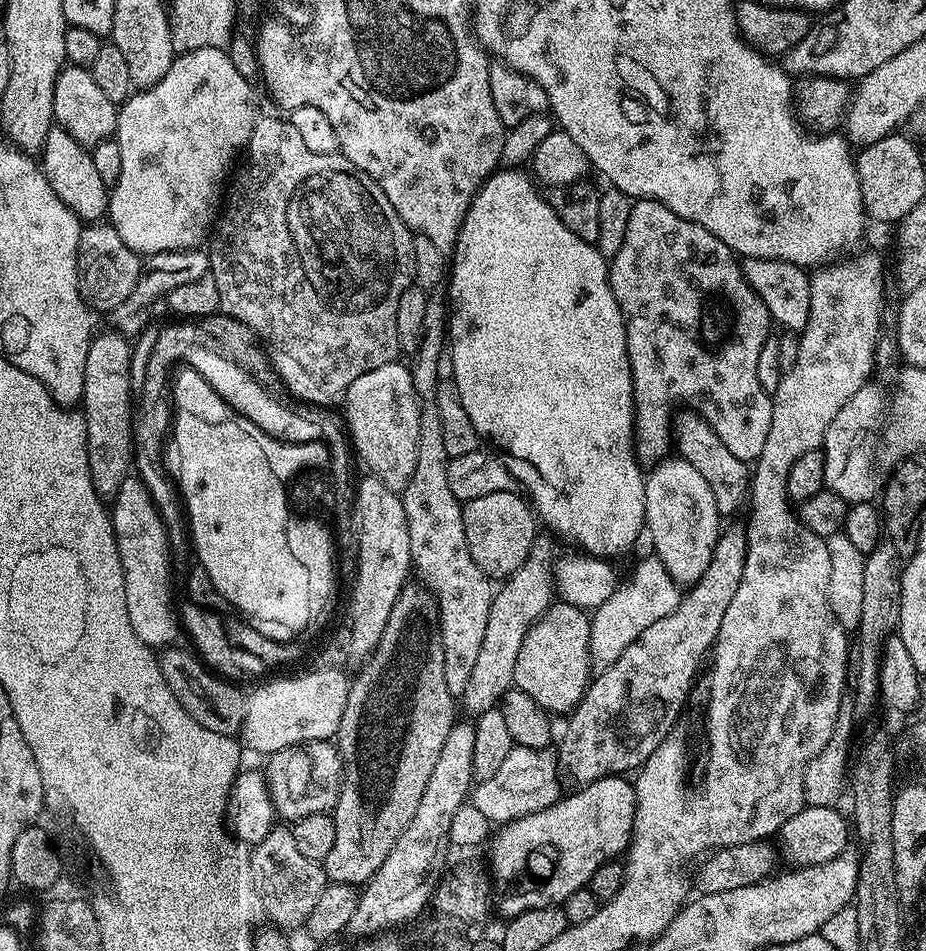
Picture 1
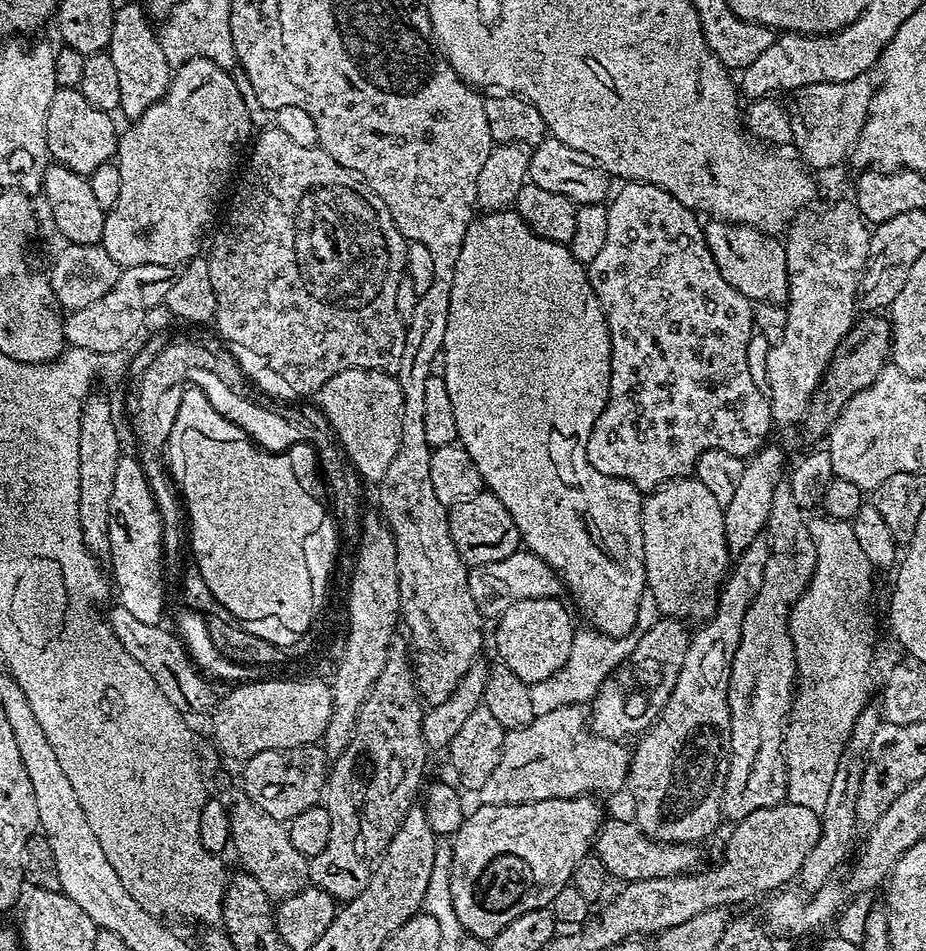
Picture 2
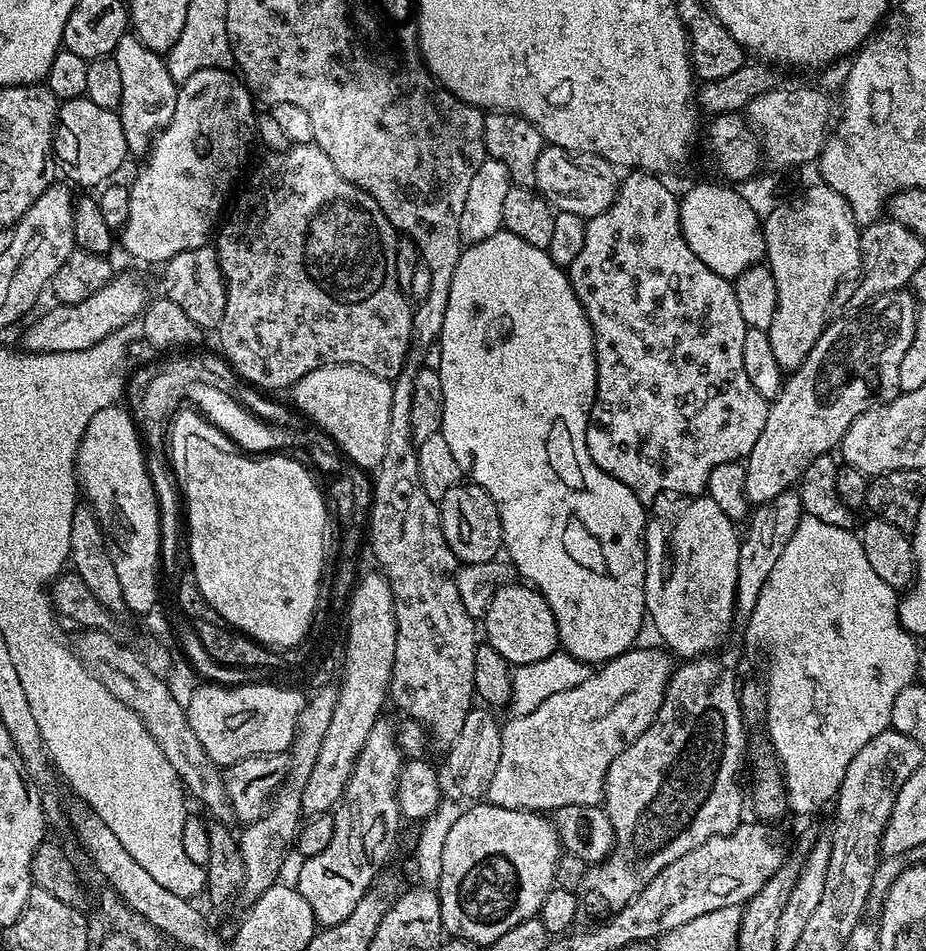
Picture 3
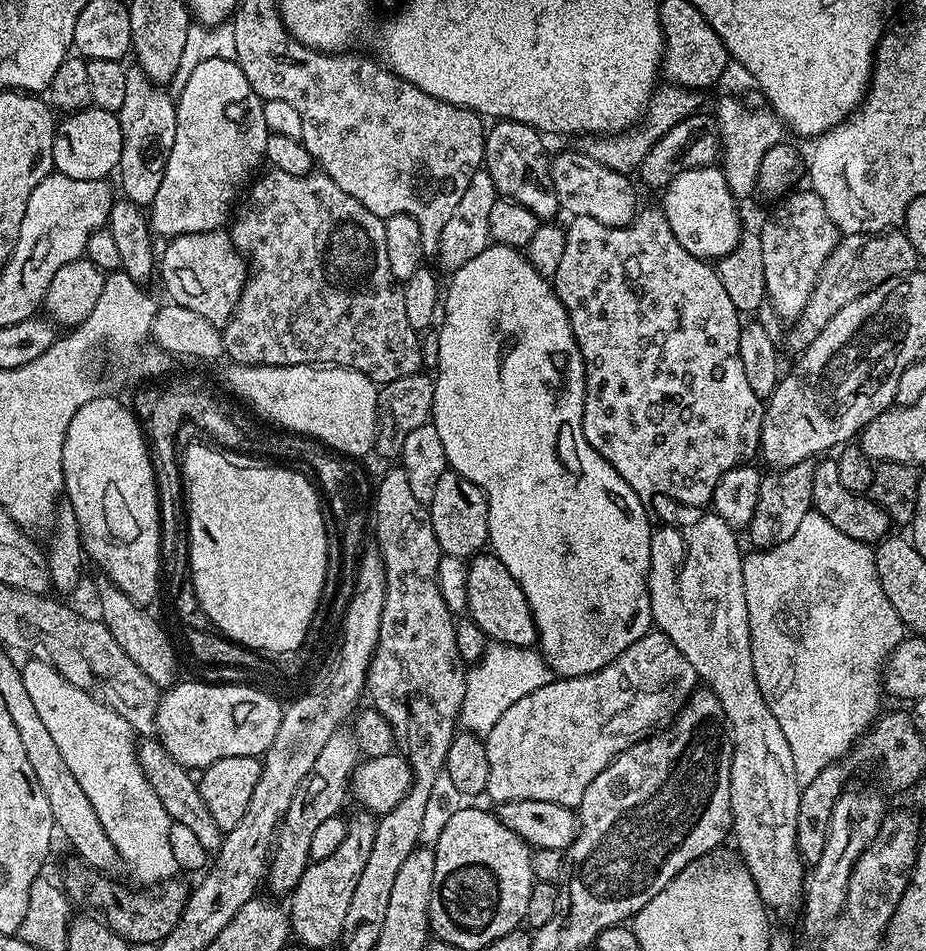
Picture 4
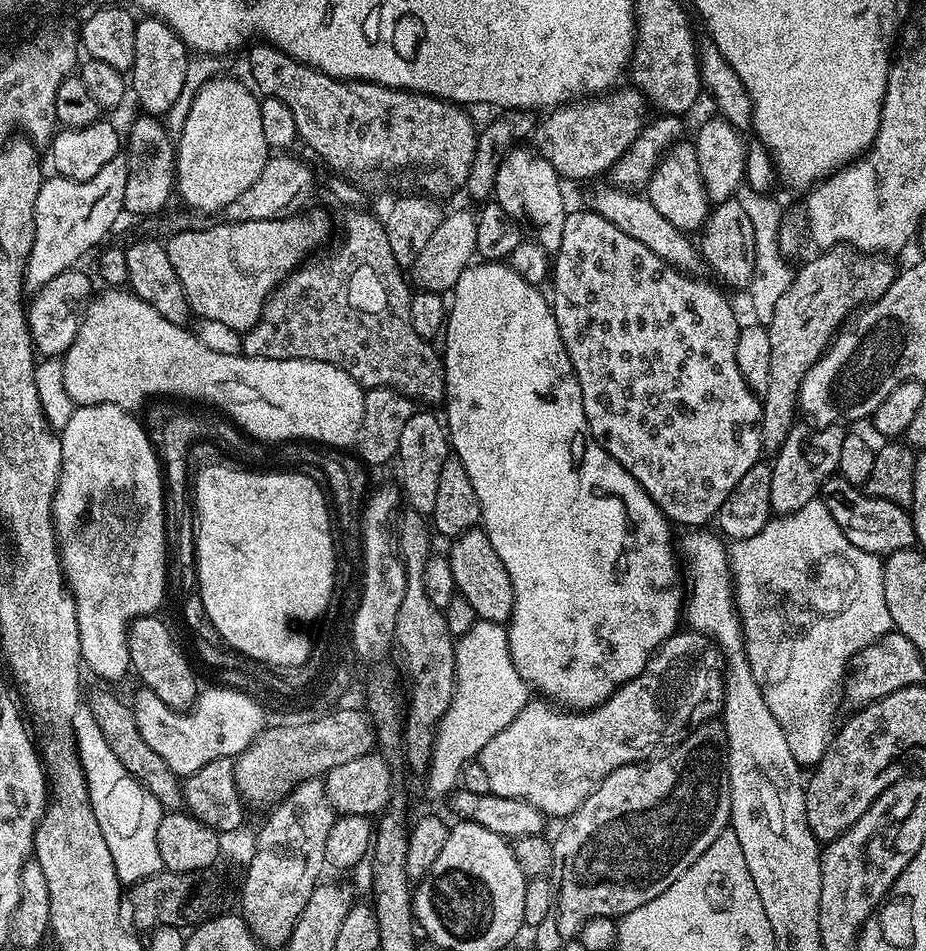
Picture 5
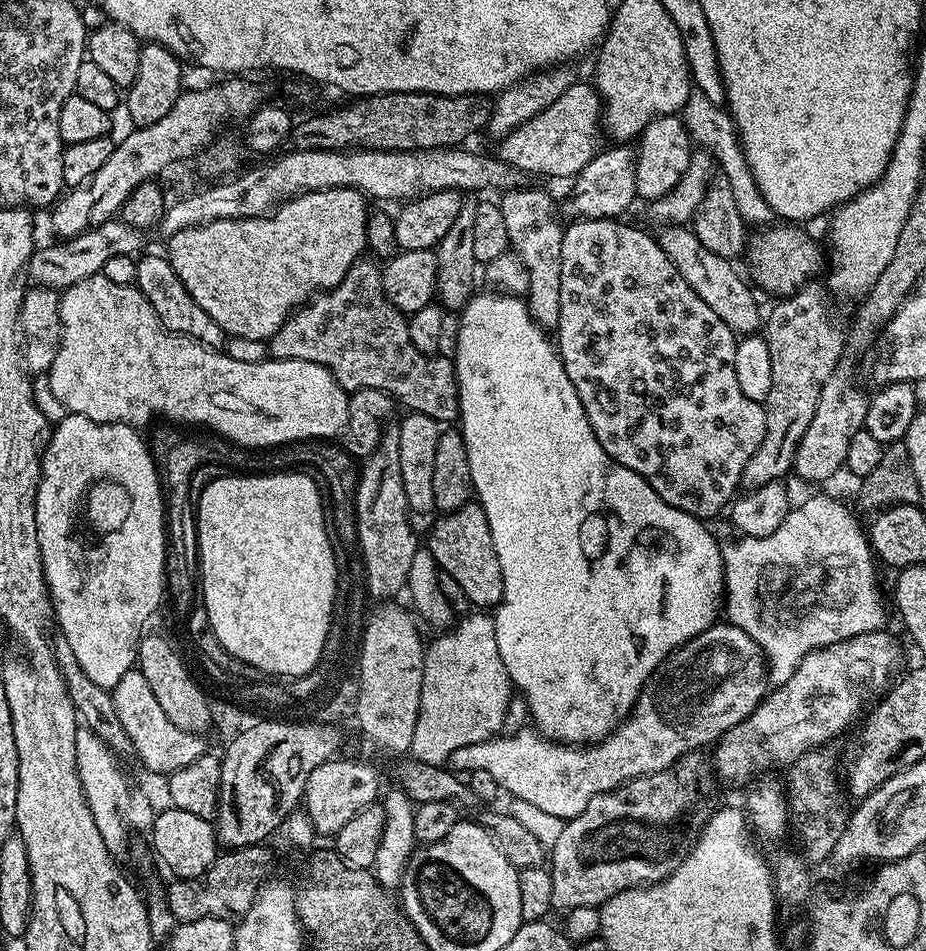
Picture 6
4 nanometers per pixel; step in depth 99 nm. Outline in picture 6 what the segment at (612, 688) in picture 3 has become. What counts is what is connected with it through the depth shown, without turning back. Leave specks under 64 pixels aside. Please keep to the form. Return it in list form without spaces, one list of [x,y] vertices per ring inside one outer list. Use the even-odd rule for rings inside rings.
[[[717,622],[713,624],[712,627],[707,628],[702,634],[698,634],[694,639],[687,640],[682,647],[673,650],[673,652],[656,667],[652,676],[645,682],[644,688],[640,692],[640,697],[636,700],[636,705],[632,707],[630,715],[621,720],[619,726],[616,727],[606,739],[597,740],[587,746],[577,746],[575,744],[550,741],[531,727],[525,726],[519,732],[500,734],[490,740],[474,742],[470,746],[458,746],[458,748],[450,754],[446,764],[451,771],[457,774],[463,774],[463,772],[465,772],[465,774],[474,772],[490,774],[490,778],[494,778],[496,785],[505,793],[509,792],[510,797],[521,800],[522,802],[528,802],[533,806],[538,806],[539,809],[546,811],[548,814],[552,814],[556,818],[567,822],[573,820],[575,816],[586,808],[590,802],[590,798],[594,798],[603,792],[609,792],[618,787],[619,784],[625,784],[628,780],[633,780],[639,776],[649,776],[655,772],[666,770],[675,760],[681,760],[687,752],[707,749],[707,744],[708,747],[715,745],[720,737],[725,736],[734,726],[738,726],[758,707],[758,705],[760,705],[760,701],[764,699],[769,684],[768,666],[764,658],[764,652],[758,646],[758,642],[754,642],[754,638],[750,638],[750,634],[746,634],[738,626],[727,622]]]

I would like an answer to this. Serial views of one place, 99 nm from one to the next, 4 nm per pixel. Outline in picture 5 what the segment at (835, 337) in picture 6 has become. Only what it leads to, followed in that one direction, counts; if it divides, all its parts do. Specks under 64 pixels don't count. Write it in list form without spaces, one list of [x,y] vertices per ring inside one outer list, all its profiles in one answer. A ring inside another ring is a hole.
[[[838,244],[835,248],[821,251],[820,256],[808,260],[795,271],[789,288],[778,301],[774,309],[773,320],[766,325],[770,334],[770,386],[762,394],[762,411],[760,414],[760,442],[765,453],[775,454],[786,442],[786,438],[794,431],[792,424],[798,417],[800,403],[800,387],[802,380],[812,366],[818,363],[820,357],[828,350],[837,331],[845,327],[844,320],[853,315],[861,306],[873,300],[882,298],[896,281],[898,268],[891,264],[884,254],[857,252],[847,244]]]

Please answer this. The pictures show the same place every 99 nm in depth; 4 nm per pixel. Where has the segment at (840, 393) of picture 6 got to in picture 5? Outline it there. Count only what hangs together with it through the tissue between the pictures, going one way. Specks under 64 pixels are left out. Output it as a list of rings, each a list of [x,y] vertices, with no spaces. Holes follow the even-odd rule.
[[[840,426],[812,430],[803,436],[800,430],[794,430],[786,438],[786,442],[775,453],[771,461],[772,482],[770,484],[770,506],[773,513],[788,516],[791,512],[802,510],[806,502],[817,499],[820,488],[838,469],[838,457],[842,450],[842,442],[846,435]]]

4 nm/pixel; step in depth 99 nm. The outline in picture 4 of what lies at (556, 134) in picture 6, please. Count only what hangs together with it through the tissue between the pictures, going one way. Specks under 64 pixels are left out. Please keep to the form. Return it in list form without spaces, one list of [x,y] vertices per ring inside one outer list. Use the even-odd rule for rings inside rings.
[[[664,86],[659,89],[658,94],[653,95],[647,109],[648,124],[633,126],[619,134],[584,134],[579,137],[579,151],[585,156],[594,158],[602,166],[606,166],[615,172],[632,174],[639,169],[641,162],[646,158],[646,154],[674,126],[685,116],[694,116],[701,111],[701,93],[694,88],[678,88],[675,86]]]

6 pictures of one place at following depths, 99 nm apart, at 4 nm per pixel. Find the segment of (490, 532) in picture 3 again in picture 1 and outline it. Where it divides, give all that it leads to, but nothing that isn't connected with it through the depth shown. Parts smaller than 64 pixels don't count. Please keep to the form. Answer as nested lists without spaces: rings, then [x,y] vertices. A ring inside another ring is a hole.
[[[516,490],[482,494],[482,498],[467,501],[462,507],[462,526],[470,558],[492,580],[504,580],[515,573],[526,562],[538,535],[537,517],[529,501]]]

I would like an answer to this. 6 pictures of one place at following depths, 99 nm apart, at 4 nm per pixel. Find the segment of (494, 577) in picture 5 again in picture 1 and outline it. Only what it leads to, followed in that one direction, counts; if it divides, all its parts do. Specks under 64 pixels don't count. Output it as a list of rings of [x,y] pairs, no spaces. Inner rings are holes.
[[[554,602],[529,626],[526,638],[522,638],[512,682],[530,694],[545,712],[568,714],[580,705],[580,699],[594,676],[592,660],[588,656],[591,625],[589,613],[584,609]]]

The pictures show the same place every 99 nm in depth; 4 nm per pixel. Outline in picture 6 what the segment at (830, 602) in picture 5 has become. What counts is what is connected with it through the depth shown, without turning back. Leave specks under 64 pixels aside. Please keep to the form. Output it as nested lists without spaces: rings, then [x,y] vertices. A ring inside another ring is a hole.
[[[812,496],[809,500],[804,500],[800,505],[789,507],[786,518],[782,522],[782,526],[778,526],[778,530],[774,530],[774,534],[766,534],[765,536],[740,536],[736,538],[733,544],[724,544],[722,548],[724,554],[724,587],[723,595],[726,597],[726,608],[728,604],[727,623],[733,624],[741,628],[746,634],[750,634],[750,638],[754,638],[754,642],[758,642],[758,646],[764,652],[764,658],[768,666],[768,678],[773,685],[786,682],[793,674],[798,666],[798,662],[802,662],[802,658],[806,658],[806,654],[810,654],[816,648],[825,648],[831,644],[842,642],[846,638],[854,638],[858,634],[866,634],[874,632],[885,627],[884,624],[884,604],[880,601],[880,588],[876,585],[876,568],[877,561],[874,559],[874,553],[869,545],[865,529],[860,528],[858,521],[852,517],[852,512],[844,504],[839,504],[832,496]]]

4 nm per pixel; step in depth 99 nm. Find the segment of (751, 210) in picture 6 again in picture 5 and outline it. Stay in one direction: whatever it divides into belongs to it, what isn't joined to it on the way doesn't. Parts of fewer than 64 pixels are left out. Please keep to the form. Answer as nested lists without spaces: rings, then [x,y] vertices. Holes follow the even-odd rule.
[[[742,186],[737,192],[737,200],[743,212],[750,218],[752,223],[752,230],[754,232],[755,244],[755,266],[751,282],[746,289],[746,295],[750,300],[750,306],[754,314],[753,319],[760,325],[766,326],[773,320],[774,309],[778,306],[778,301],[790,286],[792,277],[794,275],[793,269],[789,268],[785,260],[782,258],[784,255],[783,249],[780,247],[780,230],[783,227],[782,214],[780,212],[779,204],[771,196],[765,193],[756,192],[754,189]]]

